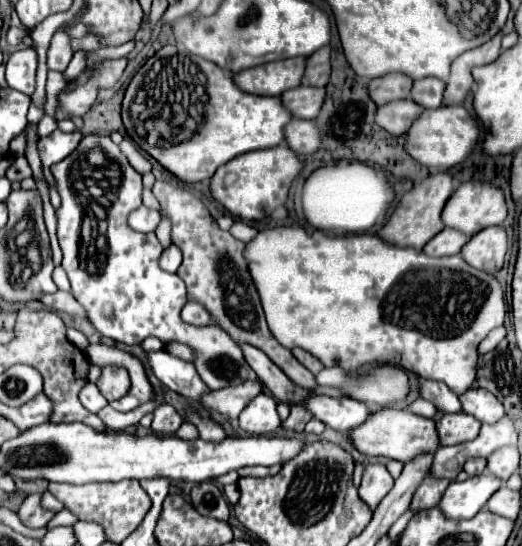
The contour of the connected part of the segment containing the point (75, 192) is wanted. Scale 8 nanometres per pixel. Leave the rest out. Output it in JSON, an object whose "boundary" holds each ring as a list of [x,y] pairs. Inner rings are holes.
{"boundary":[[[85,134],[65,160],[51,166],[51,172],[61,196],[57,236],[63,250],[63,268],[69,276],[75,300],[87,310],[89,322],[103,336],[129,346],[141,344],[147,336],[195,346],[195,350],[199,350],[195,368],[211,390],[255,380],[255,372],[225,330],[187,326],[181,320],[179,314],[187,302],[185,282],[177,274],[161,270],[159,256],[163,248],[155,234],[139,234],[127,226],[127,214],[135,210],[135,206],[141,206],[143,186],[141,174],[129,164],[119,146],[107,134]],[[95,146],[119,166],[115,174],[95,172],[87,162],[87,150]]]}

